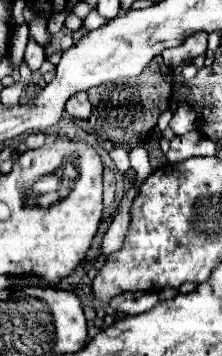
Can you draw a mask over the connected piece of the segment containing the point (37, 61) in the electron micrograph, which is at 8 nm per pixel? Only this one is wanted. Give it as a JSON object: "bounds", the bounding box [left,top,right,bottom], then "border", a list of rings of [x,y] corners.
{"bounds":[24,38,46,72],"border":[[[30,38],[30,40],[28,40],[26,54],[24,54],[24,60],[26,60],[26,64],[32,68],[32,72],[36,72],[36,70],[42,66],[42,62],[46,60],[46,56],[44,56],[44,50],[40,48],[40,44],[38,44],[34,38]]]}

